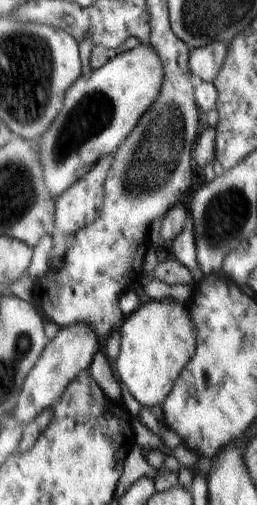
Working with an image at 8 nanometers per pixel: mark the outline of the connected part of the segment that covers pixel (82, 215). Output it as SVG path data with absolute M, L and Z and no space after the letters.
M107 155L103 160L96 163L83 178L73 183L57 197L54 214L55 228L52 233L53 257L64 256L70 246L72 236L81 227L91 224L99 216L105 198L104 182L112 162L113 155Z

